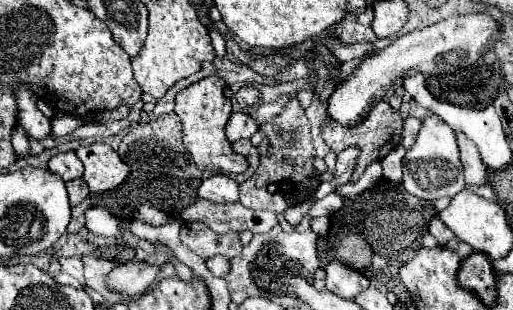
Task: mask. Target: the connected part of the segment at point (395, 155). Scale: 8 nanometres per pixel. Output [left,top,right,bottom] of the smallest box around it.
[381,145,405,183]

